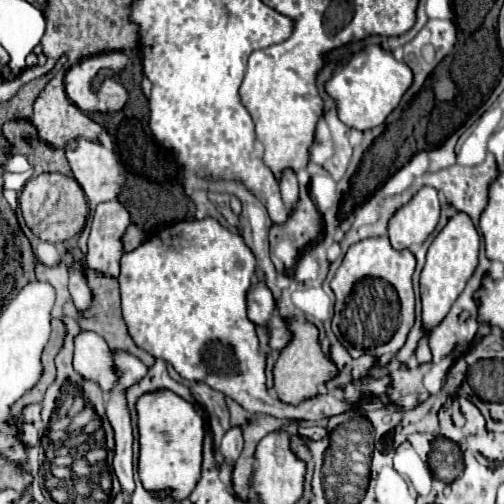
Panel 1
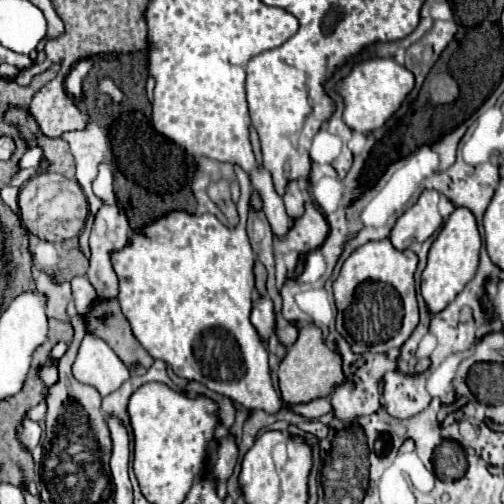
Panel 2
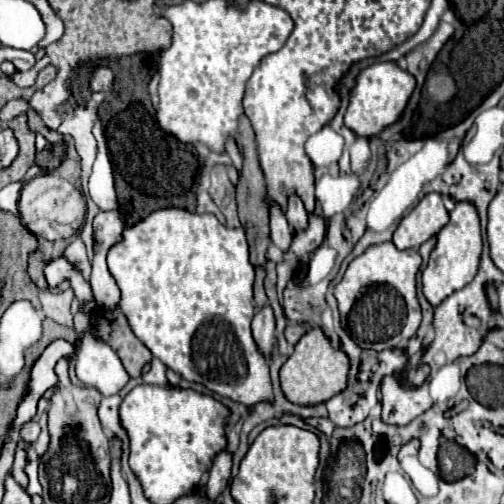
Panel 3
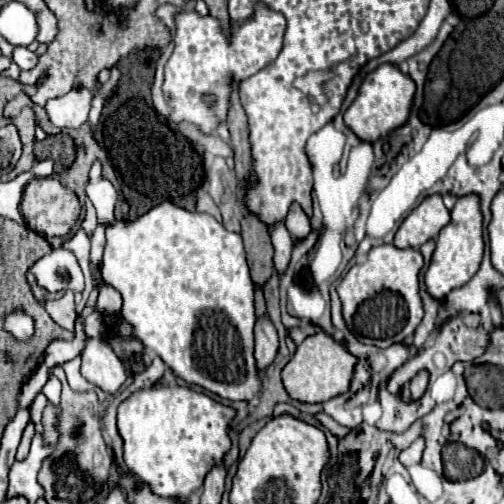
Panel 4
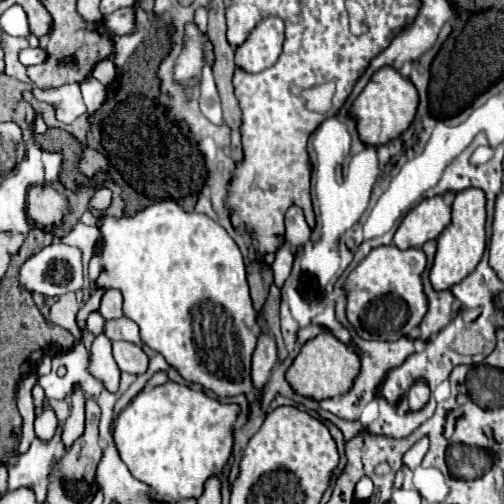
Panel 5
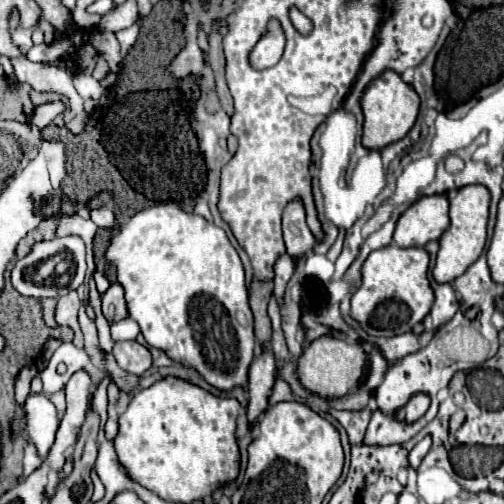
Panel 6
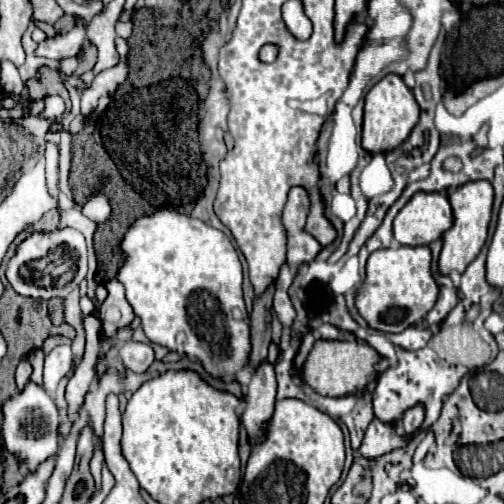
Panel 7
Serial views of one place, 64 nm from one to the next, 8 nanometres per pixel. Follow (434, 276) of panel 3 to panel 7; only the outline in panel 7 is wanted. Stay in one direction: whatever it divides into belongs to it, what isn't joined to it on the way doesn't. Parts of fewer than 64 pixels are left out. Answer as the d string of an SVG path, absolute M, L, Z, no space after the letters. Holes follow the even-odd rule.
M486 180L462 184L460 188L456 188L448 194L454 220L452 220L452 228L446 230L442 236L442 252L438 258L440 274L444 274L444 276L448 276L450 272L462 274L466 270L466 266L480 254L480 250L486 242L486 236L488 236L492 198L494 198L494 190L492 190L490 182L486 182Z

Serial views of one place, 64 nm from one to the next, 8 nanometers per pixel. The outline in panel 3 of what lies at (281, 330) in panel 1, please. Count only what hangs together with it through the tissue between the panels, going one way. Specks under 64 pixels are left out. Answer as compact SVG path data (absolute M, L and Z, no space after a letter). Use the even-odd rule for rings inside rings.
M288 324L286 330L284 330L284 336L286 336L286 340L288 340L290 344L296 344L306 330L308 330L308 328L306 328L304 324Z

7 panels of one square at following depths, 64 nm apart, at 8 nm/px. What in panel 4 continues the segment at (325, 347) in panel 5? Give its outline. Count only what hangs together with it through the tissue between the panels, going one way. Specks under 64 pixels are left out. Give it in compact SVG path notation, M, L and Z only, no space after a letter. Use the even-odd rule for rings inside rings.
M318 330L308 336L302 344L298 344L292 360L282 370L282 382L290 398L300 402L326 402L338 394L344 394L350 388L352 370L356 366L356 358L340 344L334 342L332 336Z

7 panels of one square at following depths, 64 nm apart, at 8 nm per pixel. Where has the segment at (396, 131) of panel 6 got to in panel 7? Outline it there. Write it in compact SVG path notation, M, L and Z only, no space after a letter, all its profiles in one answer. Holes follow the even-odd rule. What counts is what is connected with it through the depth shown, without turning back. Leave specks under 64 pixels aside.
M386 74L378 84L370 88L364 104L364 128L362 128L362 148L370 154L386 152L396 148L402 140L408 138L418 120L418 104L412 96L412 90L396 74Z

